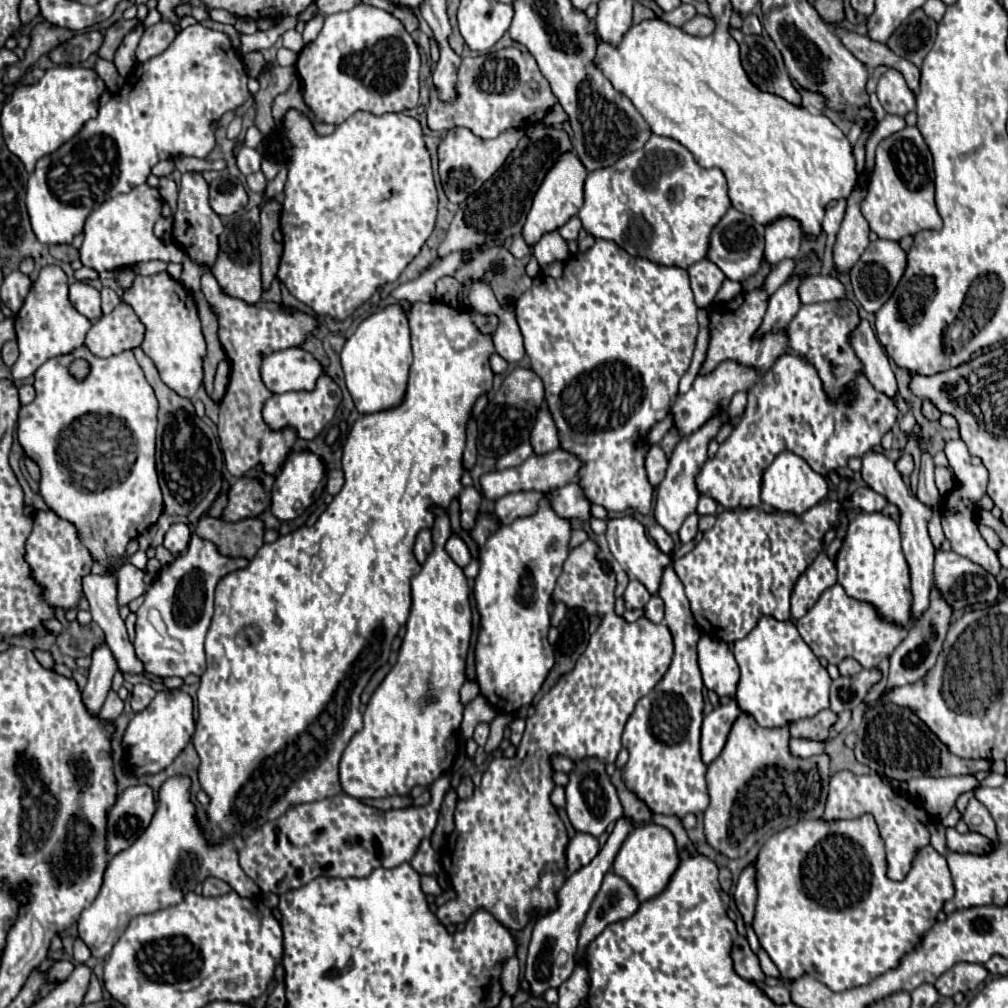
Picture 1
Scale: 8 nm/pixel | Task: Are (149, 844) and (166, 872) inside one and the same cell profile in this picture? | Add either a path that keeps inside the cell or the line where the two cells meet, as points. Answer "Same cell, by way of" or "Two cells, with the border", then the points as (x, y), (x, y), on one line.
Same cell, by way of (164, 870)

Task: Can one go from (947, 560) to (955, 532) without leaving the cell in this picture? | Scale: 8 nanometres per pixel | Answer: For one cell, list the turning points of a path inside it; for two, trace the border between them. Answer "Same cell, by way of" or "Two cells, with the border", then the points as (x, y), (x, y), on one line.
Two cells, with the border (952, 550), (956, 554), (968, 558), (974, 564), (979, 564), (986, 572), (990, 572), (990, 574), (998, 577)

